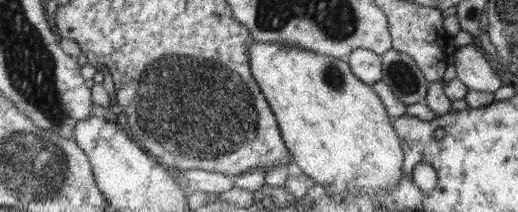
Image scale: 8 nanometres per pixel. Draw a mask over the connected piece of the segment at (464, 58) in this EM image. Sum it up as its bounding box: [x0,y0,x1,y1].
[452,45,502,92]

